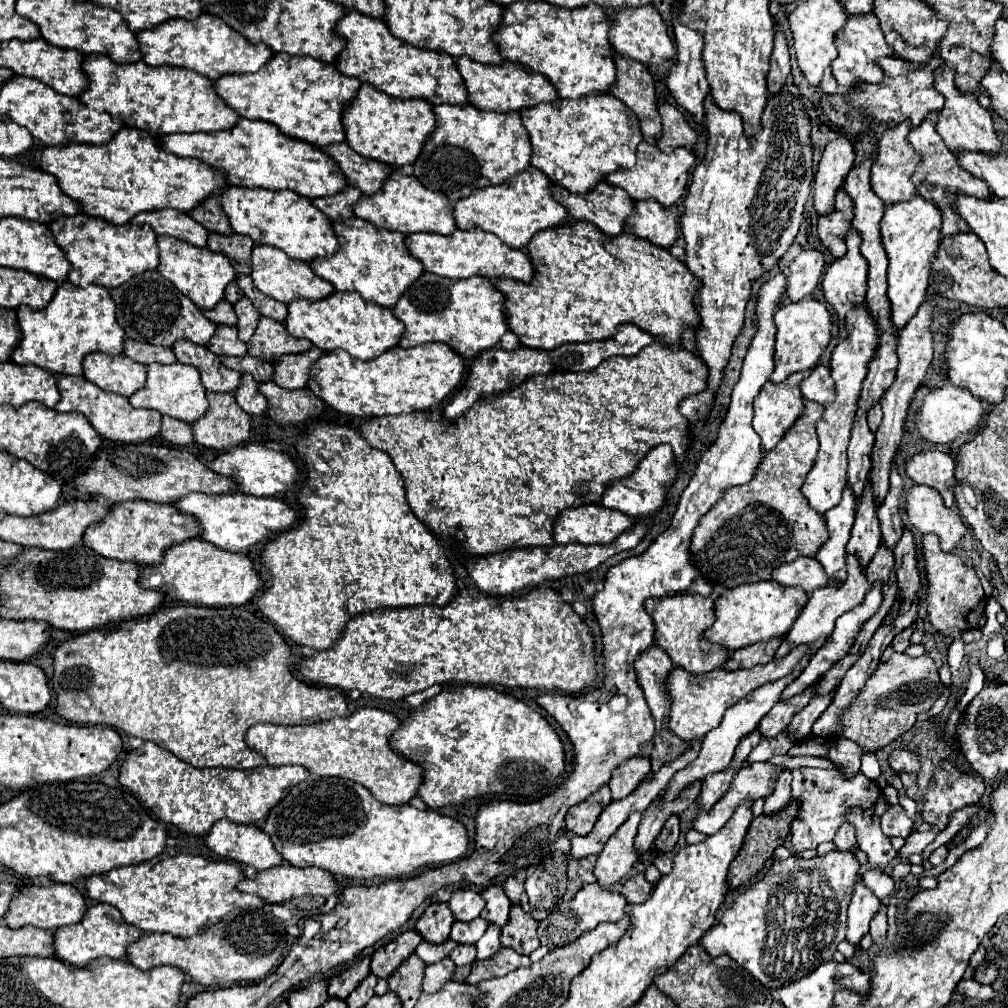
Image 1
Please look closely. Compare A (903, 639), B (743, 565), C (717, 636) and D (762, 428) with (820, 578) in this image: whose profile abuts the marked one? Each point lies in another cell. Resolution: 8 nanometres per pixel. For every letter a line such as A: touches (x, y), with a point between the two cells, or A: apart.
A: apart
B: touches (790, 562)
C: touches (791, 586)
D: apart

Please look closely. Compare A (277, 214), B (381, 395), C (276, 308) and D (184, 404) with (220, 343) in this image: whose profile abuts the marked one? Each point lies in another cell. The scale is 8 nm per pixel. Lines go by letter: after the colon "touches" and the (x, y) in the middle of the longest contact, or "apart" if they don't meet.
A: apart
B: apart
C: apart
D: apart

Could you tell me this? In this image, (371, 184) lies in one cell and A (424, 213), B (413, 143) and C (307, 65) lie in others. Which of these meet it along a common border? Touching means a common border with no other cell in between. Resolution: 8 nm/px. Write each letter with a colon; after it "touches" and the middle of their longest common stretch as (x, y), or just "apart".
A: touches (382, 184)
B: touches (367, 157)
C: touches (333, 143)

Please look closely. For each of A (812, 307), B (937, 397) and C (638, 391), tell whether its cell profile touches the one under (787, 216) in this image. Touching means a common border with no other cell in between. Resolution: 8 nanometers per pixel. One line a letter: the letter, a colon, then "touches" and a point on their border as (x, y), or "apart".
A: apart
B: apart
C: touches (695, 395)

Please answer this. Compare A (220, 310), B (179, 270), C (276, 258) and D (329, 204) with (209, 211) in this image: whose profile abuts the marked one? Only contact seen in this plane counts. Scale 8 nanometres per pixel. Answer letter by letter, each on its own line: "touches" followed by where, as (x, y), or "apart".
A: apart
B: apart
C: apart
D: apart

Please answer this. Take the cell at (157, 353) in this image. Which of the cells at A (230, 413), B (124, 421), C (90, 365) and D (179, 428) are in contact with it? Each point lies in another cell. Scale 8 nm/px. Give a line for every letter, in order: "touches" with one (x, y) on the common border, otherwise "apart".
A: apart
B: apart
C: touches (134, 360)
D: apart

